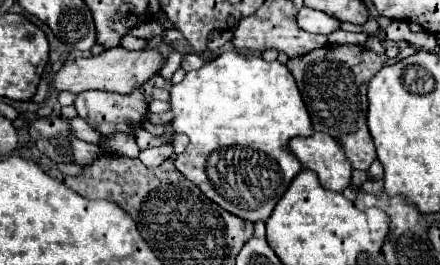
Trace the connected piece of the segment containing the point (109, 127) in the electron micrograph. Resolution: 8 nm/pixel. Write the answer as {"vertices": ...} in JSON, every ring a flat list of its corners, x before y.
{"vertices":[[134,90,130,94,80,92,74,106,78,110,78,116,88,120,102,136,110,136,114,132,132,134,132,124,140,124,148,110,144,94,140,90]]}

